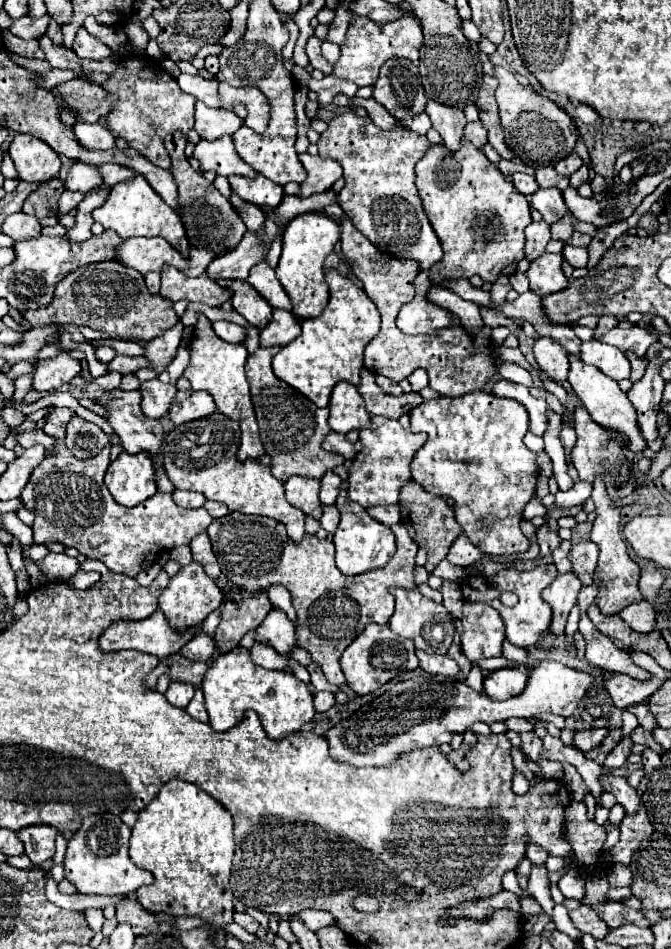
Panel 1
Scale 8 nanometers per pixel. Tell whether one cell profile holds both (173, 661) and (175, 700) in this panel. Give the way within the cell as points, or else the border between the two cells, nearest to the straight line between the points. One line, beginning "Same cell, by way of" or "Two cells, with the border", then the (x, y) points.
Two cells, with the border (171, 683), (183, 682), (186, 684), (192, 684), (192, 686), (197, 687)

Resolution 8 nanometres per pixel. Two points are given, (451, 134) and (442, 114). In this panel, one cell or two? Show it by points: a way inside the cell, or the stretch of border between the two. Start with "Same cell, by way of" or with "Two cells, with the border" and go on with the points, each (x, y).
Same cell, by way of (450, 124)

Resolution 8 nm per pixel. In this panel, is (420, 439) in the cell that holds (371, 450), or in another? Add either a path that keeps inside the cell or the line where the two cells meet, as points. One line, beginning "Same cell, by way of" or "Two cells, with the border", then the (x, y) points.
Same cell, by way of (393, 438)

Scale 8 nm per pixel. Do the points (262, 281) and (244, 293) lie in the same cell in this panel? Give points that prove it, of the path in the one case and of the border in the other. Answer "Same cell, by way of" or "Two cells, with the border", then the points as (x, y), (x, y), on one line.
Two cells, with the border (246, 281), (249, 282), (268, 301), (268, 304), (270, 304), (270, 306), (273, 306), (273, 309)

